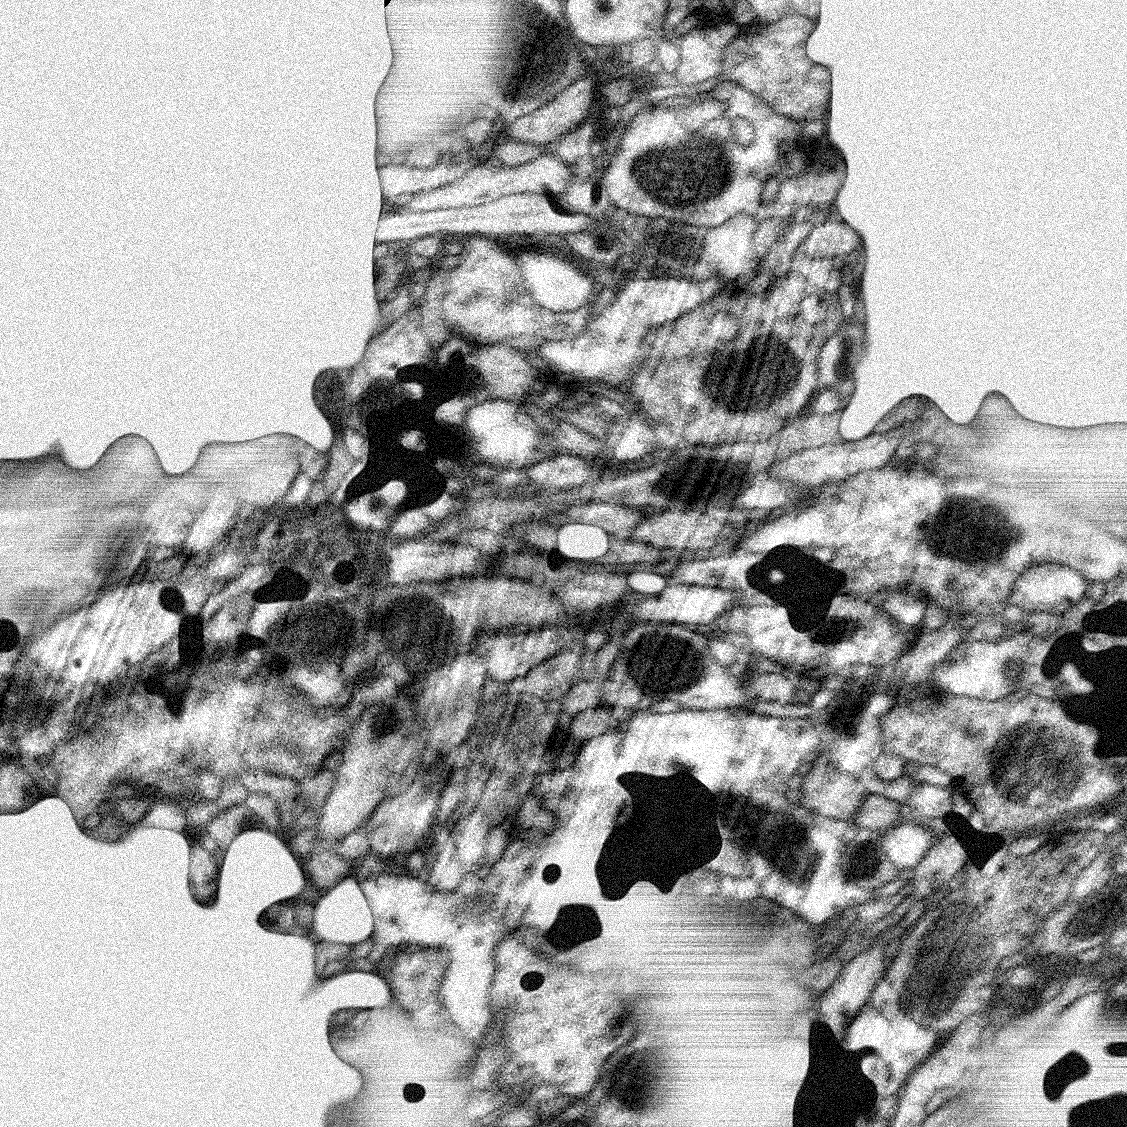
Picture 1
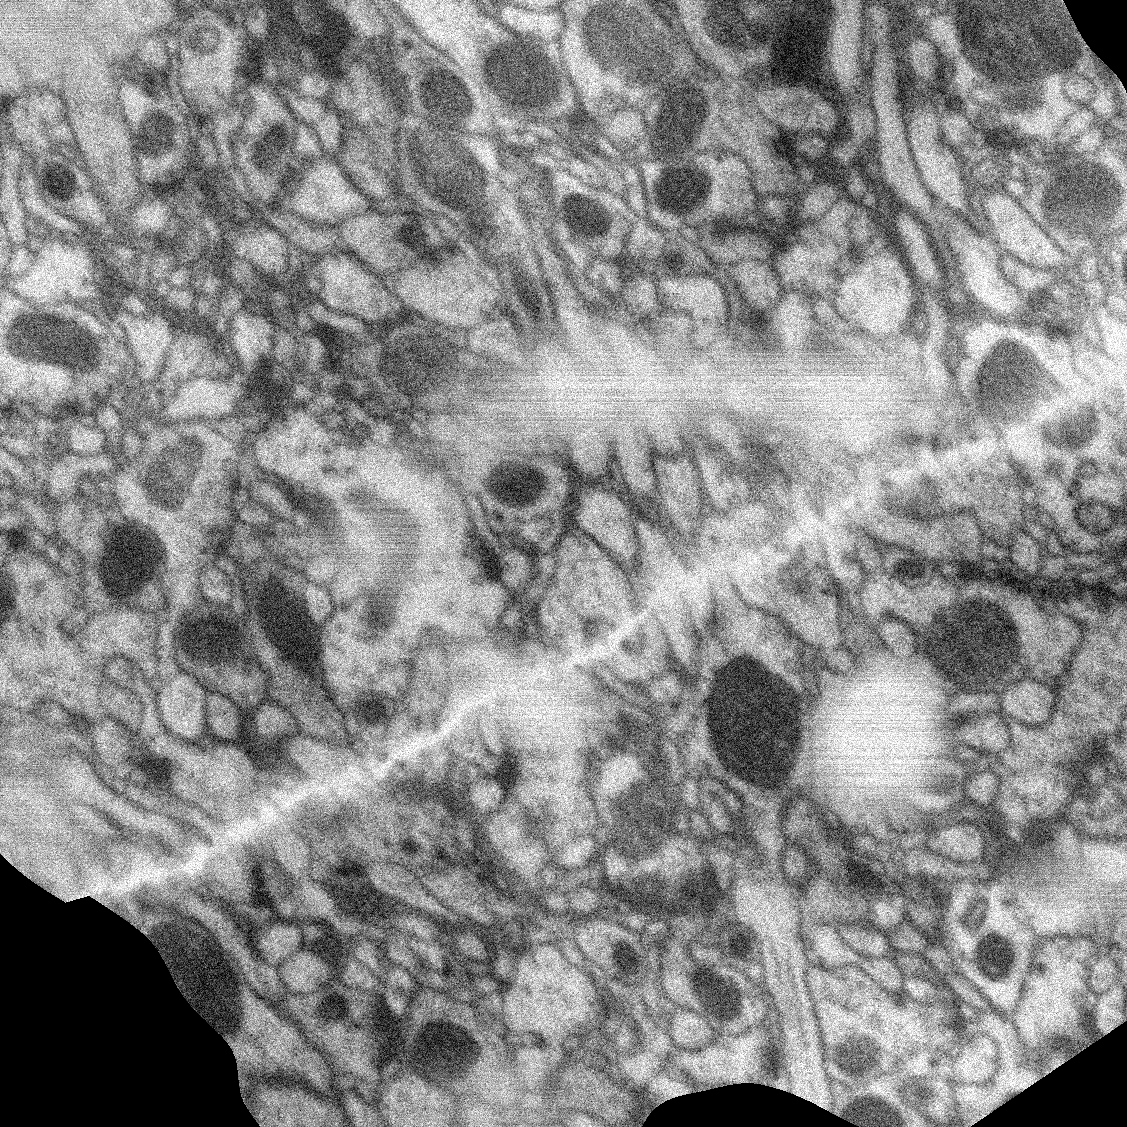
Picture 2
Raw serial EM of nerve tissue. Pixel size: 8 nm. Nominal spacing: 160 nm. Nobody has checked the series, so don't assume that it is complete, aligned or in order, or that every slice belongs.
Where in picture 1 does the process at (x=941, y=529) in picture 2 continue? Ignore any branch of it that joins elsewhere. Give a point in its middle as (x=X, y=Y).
(x=709, y=393)

